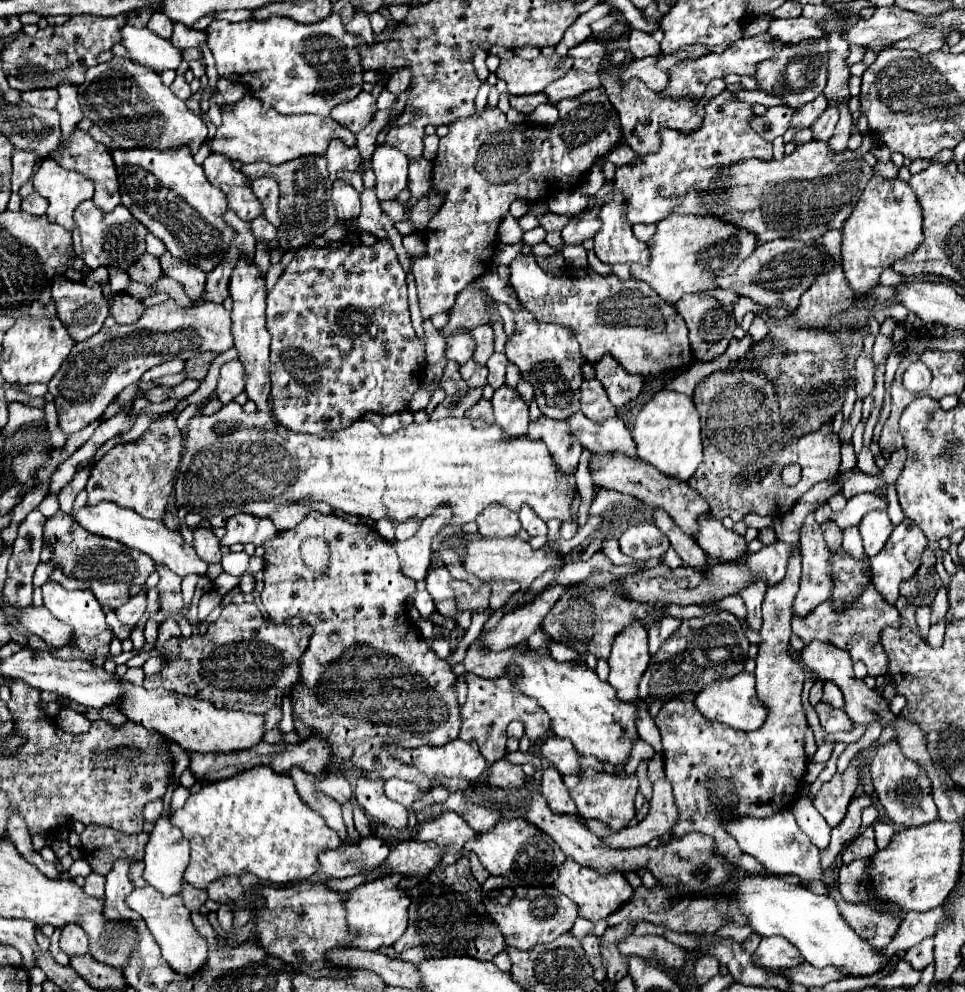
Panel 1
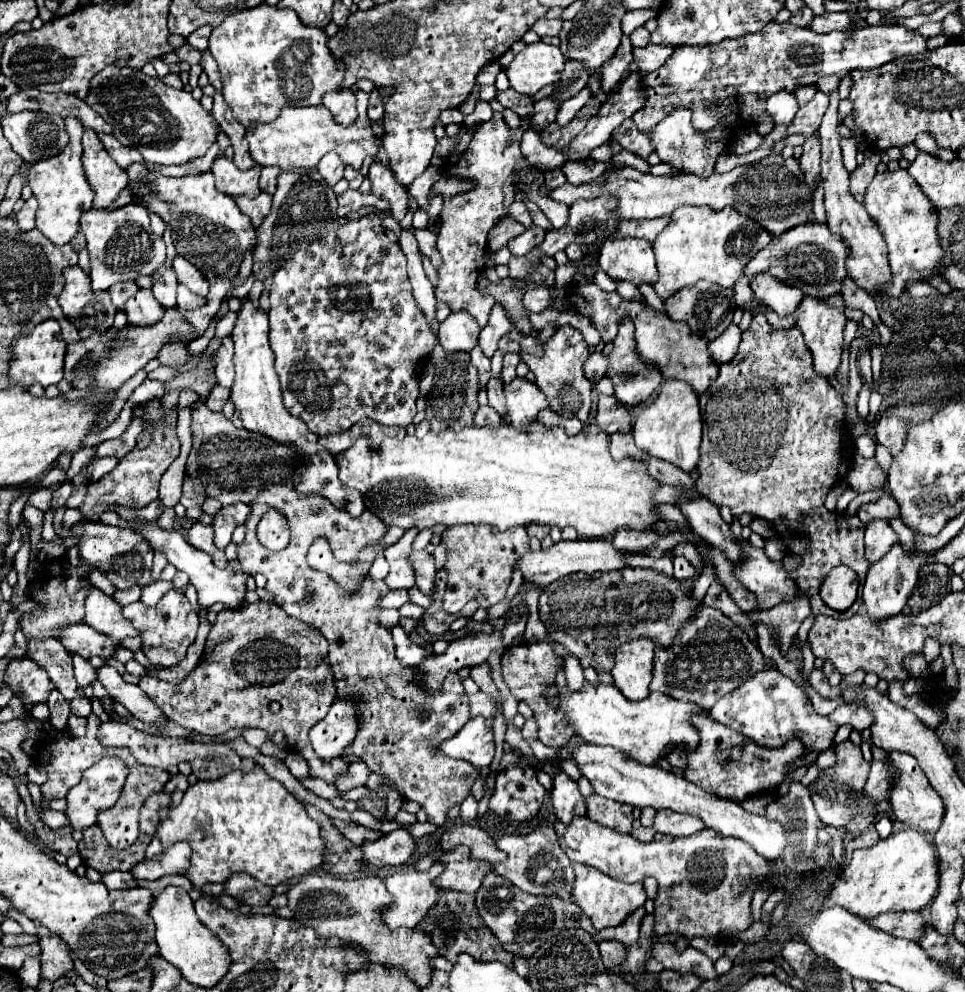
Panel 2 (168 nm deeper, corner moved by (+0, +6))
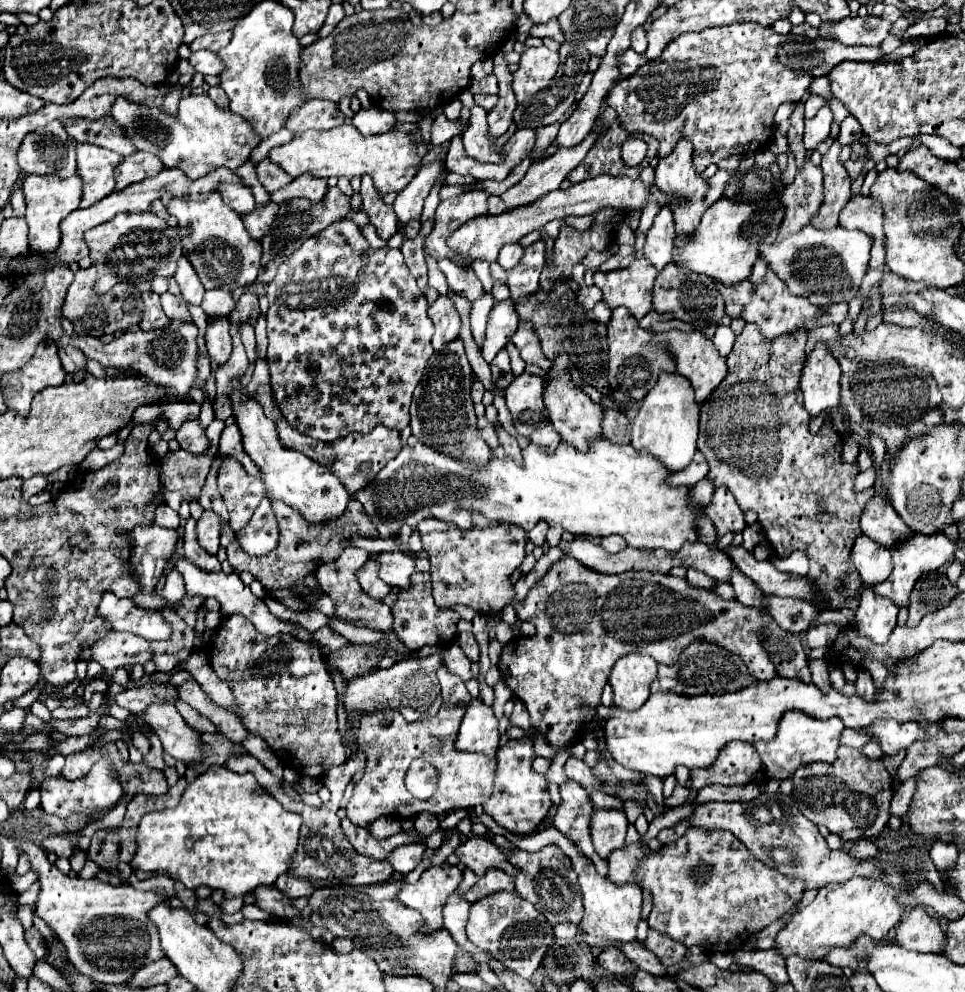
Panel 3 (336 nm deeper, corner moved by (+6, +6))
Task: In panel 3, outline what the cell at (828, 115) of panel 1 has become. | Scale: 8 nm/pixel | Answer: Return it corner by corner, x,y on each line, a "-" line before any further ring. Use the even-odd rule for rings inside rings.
810,158
804,160
804,166
798,170
794,182
786,184
782,190
784,204
784,220
780,224
780,232
792,234
800,230
800,226
812,222
822,206
822,190
824,190
824,174
822,168
814,166

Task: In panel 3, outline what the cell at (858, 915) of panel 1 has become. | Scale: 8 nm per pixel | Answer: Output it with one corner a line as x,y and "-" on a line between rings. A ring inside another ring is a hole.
914,908
904,920
896,926
896,940
900,946
916,952
940,952
940,942
944,938
944,928
940,920
932,918
924,908

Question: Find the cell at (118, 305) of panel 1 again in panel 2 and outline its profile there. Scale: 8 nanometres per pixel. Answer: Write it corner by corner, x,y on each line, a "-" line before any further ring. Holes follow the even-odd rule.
138,290
136,296
128,298
124,308
128,320
136,326
152,326
154,322
160,322
162,314
166,312
164,306
154,298
152,290

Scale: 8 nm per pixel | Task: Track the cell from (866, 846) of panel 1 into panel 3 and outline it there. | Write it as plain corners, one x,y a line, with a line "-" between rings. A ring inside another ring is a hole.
866,838
856,841
849,850
849,854
857,858
872,858
878,856
878,853
877,846

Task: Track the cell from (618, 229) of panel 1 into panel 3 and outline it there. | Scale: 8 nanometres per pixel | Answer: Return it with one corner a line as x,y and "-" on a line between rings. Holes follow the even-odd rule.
634,258
628,268
612,272
596,272
594,284
602,290
602,298
610,308
626,306
634,318
642,318
652,310
652,288
658,270
646,258

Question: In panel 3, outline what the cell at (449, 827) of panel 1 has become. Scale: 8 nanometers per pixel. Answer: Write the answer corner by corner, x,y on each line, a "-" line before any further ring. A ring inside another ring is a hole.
468,836
456,850
454,854
460,858
460,862
470,868
476,874
484,874
488,868
500,868
506,874
514,876
516,866
512,866
506,858
506,854
496,848
496,844
490,838
484,836

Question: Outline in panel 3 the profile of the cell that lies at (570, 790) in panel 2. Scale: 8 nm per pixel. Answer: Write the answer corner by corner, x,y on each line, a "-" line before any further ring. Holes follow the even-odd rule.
564,782
560,786
562,802
556,806
554,814
550,816
550,824
560,830
566,838
580,842
582,852
588,856
602,877
608,875
608,864
594,852
590,833
590,812
592,802
588,792
578,782

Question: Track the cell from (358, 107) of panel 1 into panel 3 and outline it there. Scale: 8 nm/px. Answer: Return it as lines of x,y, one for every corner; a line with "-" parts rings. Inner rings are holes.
308,100
292,118
288,118
288,130
298,132
298,130
328,130
334,126
344,124
346,114
338,108
336,102
330,100

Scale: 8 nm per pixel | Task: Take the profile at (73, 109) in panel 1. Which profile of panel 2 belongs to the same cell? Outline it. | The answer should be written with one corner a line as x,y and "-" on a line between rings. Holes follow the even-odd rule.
66,118
66,132
70,134
70,144
56,158
36,162
28,168
28,186
38,198
36,228
56,246
64,246
74,238
74,234
80,230
80,214
92,208
94,198
82,170
82,124
76,118

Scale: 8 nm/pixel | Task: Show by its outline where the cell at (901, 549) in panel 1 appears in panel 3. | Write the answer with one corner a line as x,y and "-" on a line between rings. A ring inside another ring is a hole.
866,586
860,594
860,604
852,626
872,642
884,644
896,626
896,616
898,606
892,600
878,596
872,586

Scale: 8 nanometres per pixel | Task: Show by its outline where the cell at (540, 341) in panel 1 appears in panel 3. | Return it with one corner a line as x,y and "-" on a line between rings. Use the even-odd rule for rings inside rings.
560,352
558,358
554,360
554,366
548,370
548,384
546,384
546,390
544,390
544,404
548,408
548,414
550,414
550,420
554,424
554,428
560,432
562,440
580,448
580,450
586,450
588,448
588,442
600,434
600,418
602,418
602,412
604,408
602,406
596,406
588,394
584,394
580,390
580,386
576,386
568,374
568,370
572,368
572,362
568,358
566,352

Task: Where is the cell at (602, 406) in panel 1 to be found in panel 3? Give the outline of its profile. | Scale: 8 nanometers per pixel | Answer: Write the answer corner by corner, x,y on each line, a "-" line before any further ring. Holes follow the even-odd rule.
614,408
604,410
604,420
602,420
602,436
608,438
610,442
616,444
628,444
630,436
628,436
628,418

